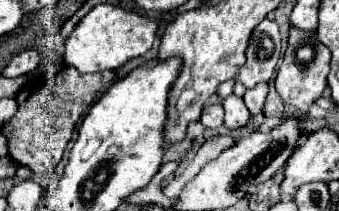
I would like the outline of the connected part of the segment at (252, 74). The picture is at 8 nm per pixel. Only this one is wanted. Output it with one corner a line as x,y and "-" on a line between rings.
263,20
257,30
253,30
247,60
241,66
237,78
245,88
253,88
259,82
269,82
281,54
281,34
273,20

